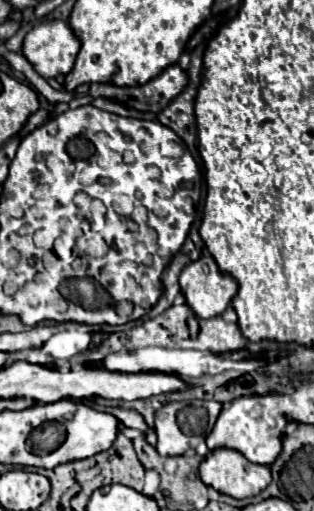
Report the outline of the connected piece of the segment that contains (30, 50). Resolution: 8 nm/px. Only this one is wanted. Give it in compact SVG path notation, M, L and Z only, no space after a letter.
M62 19L38 23L28 31L22 45L24 57L44 79L56 77L60 73L70 73L78 51L80 39L74 35L72 27Z

